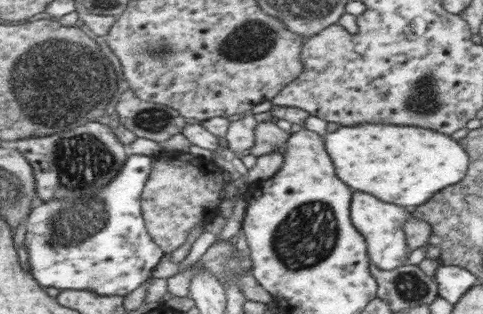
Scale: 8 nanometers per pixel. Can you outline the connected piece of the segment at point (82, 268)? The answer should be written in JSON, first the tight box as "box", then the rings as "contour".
{"box":[23,153,163,296],"contour":[[[128,153],[128,159],[117,177],[113,177],[103,191],[90,199],[79,200],[79,205],[73,205],[73,199],[53,199],[33,208],[26,223],[23,254],[29,270],[42,286],[59,290],[89,290],[101,296],[120,296],[137,289],[151,275],[151,269],[163,257],[159,246],[145,229],[143,211],[140,209],[140,193],[150,173],[151,158],[153,156]]]}

